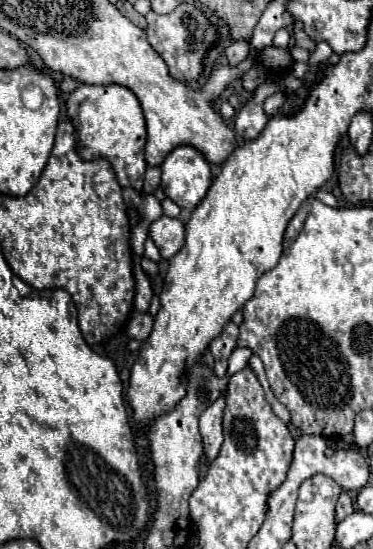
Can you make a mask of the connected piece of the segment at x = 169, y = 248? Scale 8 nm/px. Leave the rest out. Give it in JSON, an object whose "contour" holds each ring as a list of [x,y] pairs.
{"contour":[[[161,215],[149,227],[149,235],[161,251],[163,259],[171,259],[185,245],[185,225],[179,219]]]}

